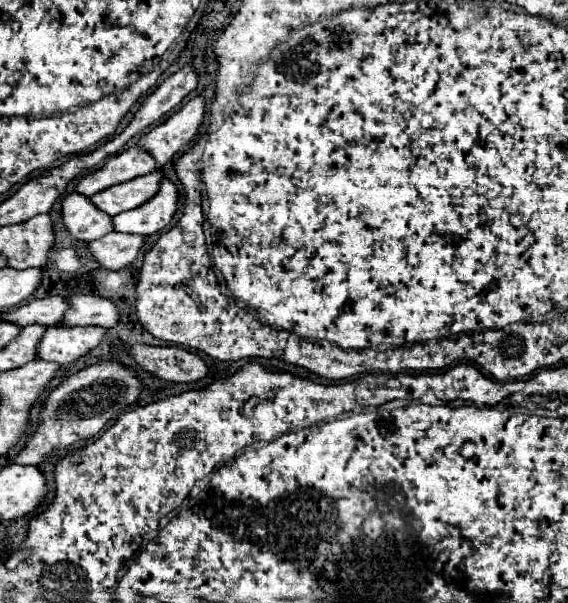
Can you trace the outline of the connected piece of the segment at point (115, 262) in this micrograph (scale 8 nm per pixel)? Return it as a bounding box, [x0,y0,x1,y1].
[89,231,145,271]

